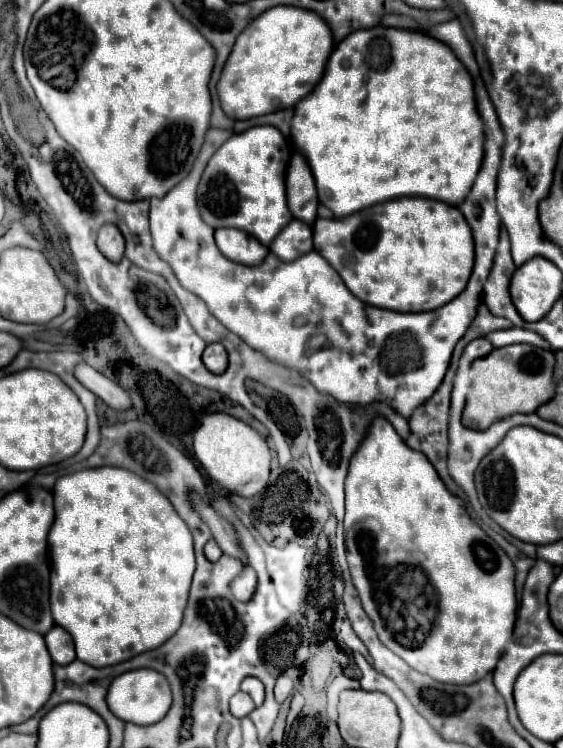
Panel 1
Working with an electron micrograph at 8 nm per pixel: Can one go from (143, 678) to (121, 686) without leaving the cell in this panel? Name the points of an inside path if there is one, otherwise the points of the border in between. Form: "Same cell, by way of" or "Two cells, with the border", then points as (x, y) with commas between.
Same cell, by way of (129, 678)

